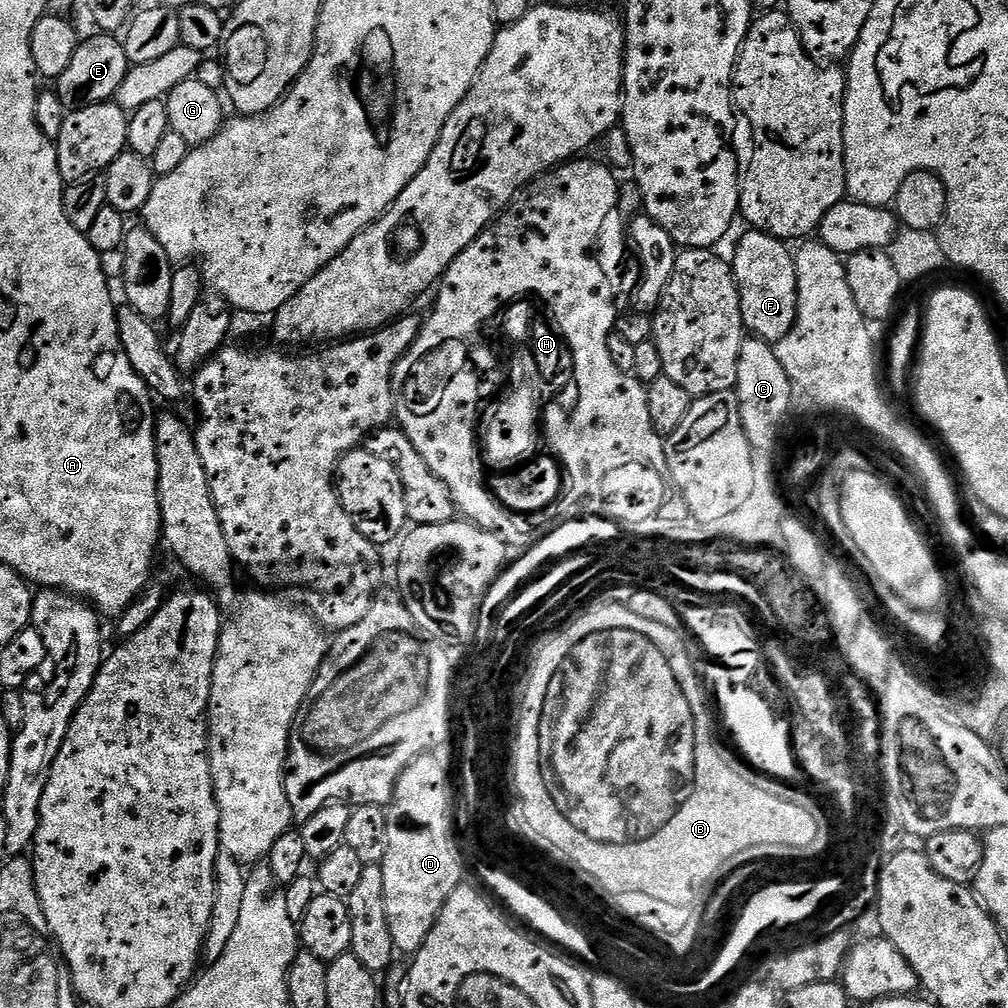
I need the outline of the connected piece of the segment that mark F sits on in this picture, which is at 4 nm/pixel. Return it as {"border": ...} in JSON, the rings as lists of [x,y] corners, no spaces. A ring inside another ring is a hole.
{"border":[[[748,230],[737,242],[736,253],[730,256],[730,263],[738,286],[745,329],[753,337],[775,346],[790,334],[796,321],[798,274],[793,249],[776,236]]]}

